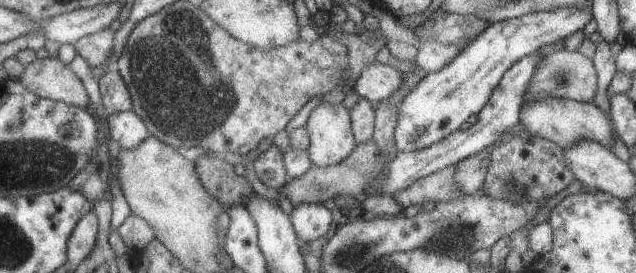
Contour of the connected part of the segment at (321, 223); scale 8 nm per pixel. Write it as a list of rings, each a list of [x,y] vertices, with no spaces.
[[[302,204],[290,218],[296,235],[307,243],[332,231],[332,212],[324,204]]]

